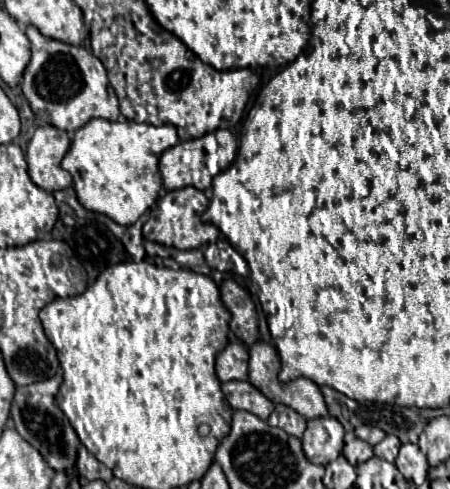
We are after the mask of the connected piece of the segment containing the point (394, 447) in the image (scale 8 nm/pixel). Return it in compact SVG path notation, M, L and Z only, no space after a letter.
M385 436L385 440L379 442L373 448L375 448L375 456L379 456L379 458L383 458L387 462L395 462L399 446L401 446L401 442L399 442L397 436Z

